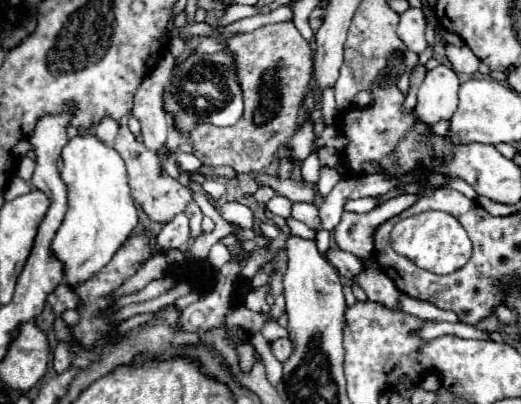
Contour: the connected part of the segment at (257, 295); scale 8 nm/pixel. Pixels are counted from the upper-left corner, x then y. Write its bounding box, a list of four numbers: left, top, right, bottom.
[245,272,275,312]

